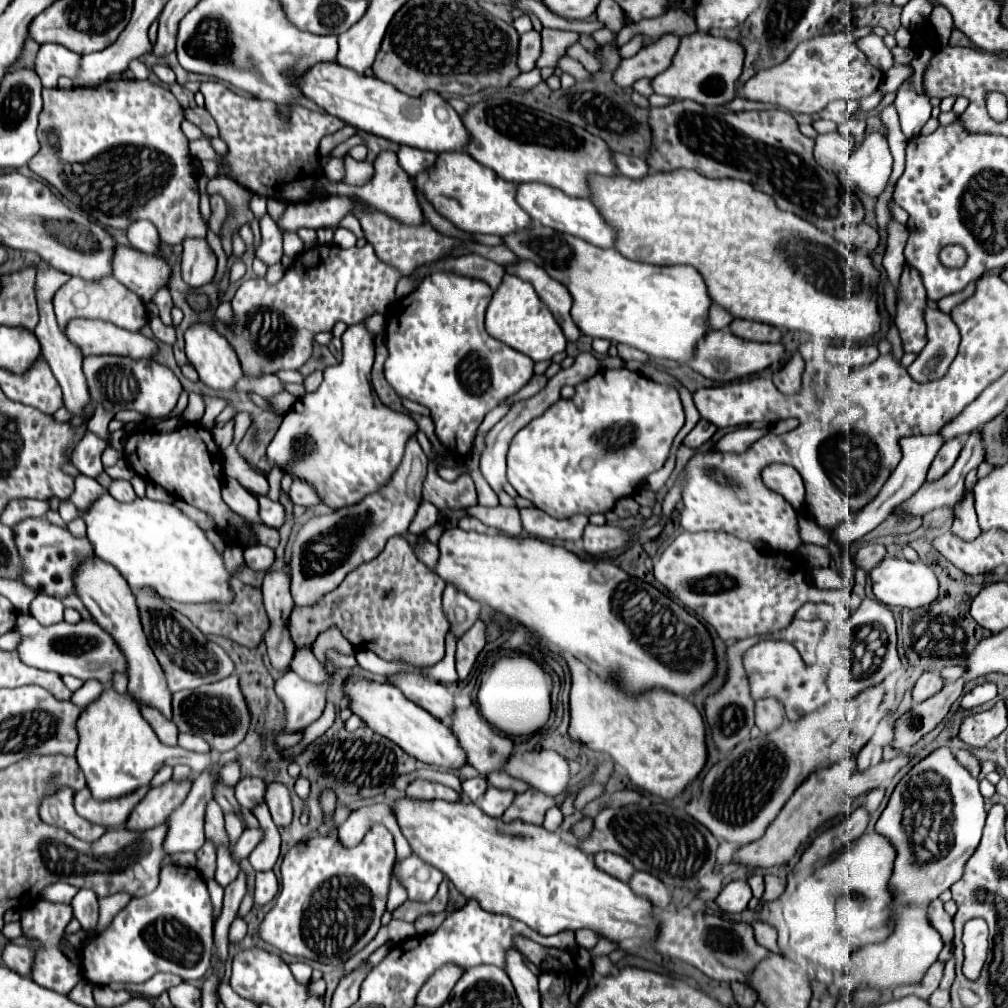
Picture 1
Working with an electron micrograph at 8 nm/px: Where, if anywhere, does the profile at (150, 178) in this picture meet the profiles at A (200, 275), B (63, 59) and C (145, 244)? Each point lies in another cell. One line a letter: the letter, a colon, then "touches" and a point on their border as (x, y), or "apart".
A: touches (193, 238)
B: touches (50, 87)
C: touches (151, 223)

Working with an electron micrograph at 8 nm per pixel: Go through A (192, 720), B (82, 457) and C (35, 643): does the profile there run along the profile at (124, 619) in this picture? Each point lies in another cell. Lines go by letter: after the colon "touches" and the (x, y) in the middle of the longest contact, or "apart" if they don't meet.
A: touches (172, 707)
B: apart
C: touches (115, 641)

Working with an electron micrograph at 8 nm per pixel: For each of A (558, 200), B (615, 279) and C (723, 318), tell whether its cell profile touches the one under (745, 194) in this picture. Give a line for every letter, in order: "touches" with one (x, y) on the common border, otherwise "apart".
A: touches (603, 219)
B: touches (669, 264)
C: touches (724, 309)

